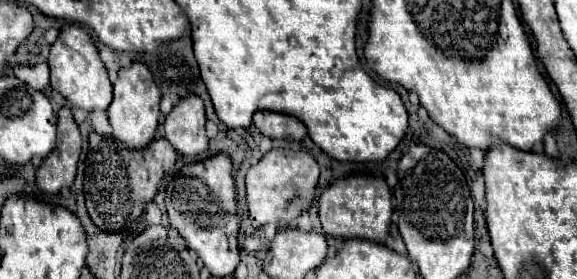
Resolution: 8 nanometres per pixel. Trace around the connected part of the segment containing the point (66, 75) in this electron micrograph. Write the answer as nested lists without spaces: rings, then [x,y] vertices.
[[[67,24],[59,32],[57,40],[51,44],[49,68],[51,68],[51,88],[61,92],[69,106],[77,106],[83,110],[95,110],[95,108],[105,110],[111,104],[113,88],[109,82],[107,68],[99,58],[91,34],[79,24]]]

